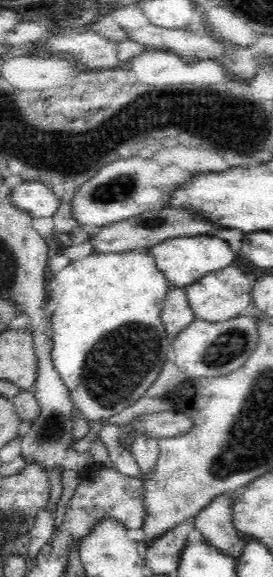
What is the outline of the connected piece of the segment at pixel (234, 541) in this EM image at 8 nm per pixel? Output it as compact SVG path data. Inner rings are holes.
M228 493L213 498L209 505L200 514L197 514L194 519L196 520L196 528L201 532L202 541L205 541L209 547L219 549L223 554L237 560L242 553L242 548L250 541L251 537L242 535L234 527L233 519L231 519L231 498L231 494Z

